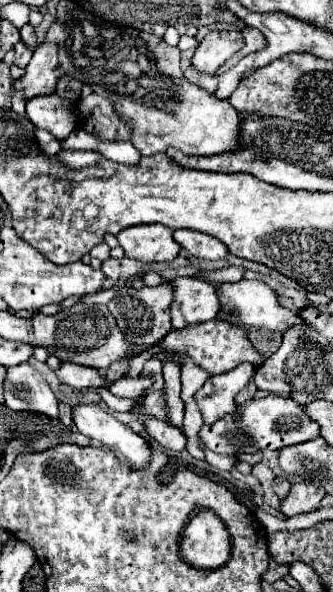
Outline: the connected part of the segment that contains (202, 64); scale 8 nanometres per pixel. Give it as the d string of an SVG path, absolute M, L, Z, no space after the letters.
M210 31L198 45L192 67L198 73L214 75L224 61L244 47L244 37L240 31Z

